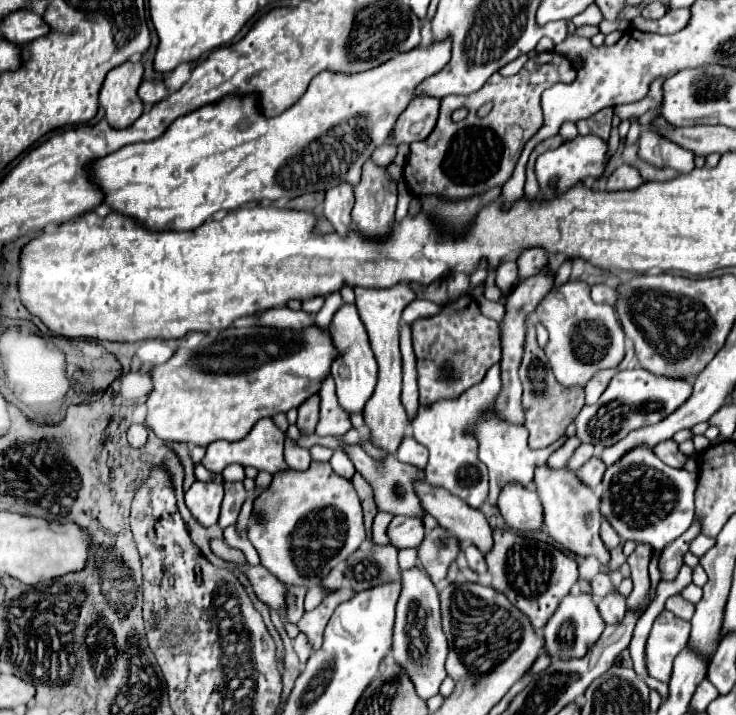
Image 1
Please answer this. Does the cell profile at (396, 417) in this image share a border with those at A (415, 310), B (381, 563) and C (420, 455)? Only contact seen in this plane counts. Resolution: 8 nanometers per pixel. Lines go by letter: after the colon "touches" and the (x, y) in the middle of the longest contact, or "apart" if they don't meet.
A: touches (406, 306)
B: apart
C: touches (401, 443)

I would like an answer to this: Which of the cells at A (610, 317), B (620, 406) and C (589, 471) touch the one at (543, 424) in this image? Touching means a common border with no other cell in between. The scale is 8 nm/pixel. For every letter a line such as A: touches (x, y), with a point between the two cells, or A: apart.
A: touches (555, 376)
B: touches (578, 414)
C: apart

